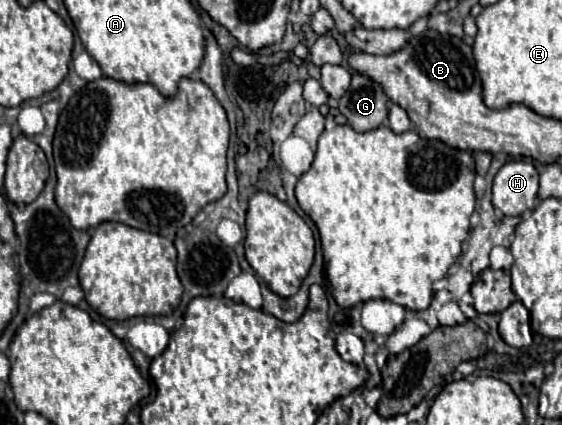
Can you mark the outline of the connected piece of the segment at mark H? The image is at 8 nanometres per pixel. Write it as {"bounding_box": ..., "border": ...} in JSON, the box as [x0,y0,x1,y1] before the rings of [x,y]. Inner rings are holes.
{"bounding_box":[492,161,538,217],"border":[[[508,161],[494,177],[492,205],[504,215],[518,217],[534,207],[538,171],[530,161]]]}

